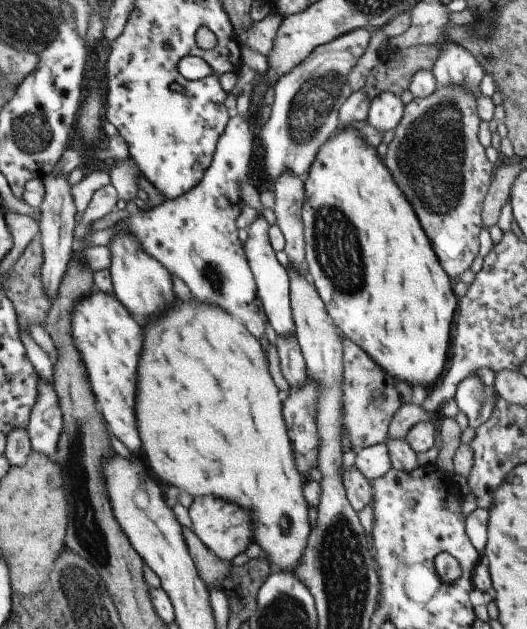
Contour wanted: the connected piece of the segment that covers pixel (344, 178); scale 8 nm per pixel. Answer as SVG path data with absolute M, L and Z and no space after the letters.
M352 126L338 129L318 148L302 179L304 265L326 314L342 337L362 348L388 376L431 390L444 373L450 347L448 332L457 303L448 275L442 270L410 202L394 184L376 148L366 146L360 132Z

